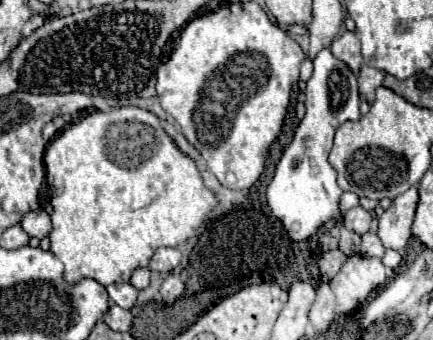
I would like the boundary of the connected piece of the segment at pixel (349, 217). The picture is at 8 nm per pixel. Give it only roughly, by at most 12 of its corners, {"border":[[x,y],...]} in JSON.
{"border":[[360,206],[344,214],[344,226],[368,232],[372,214]]}

